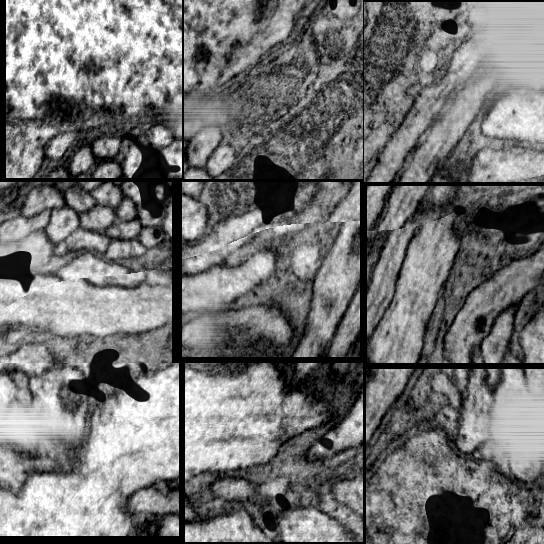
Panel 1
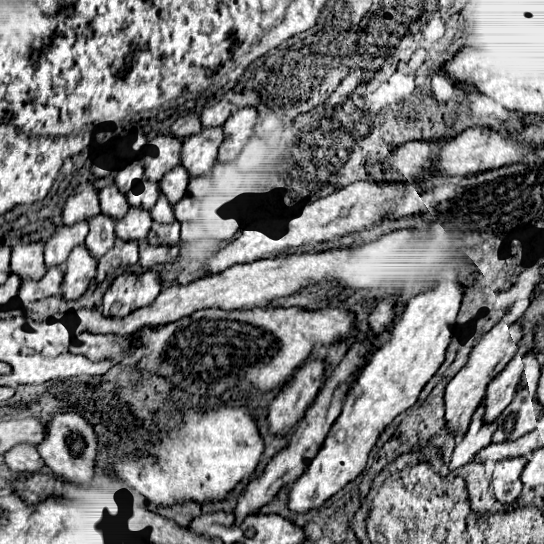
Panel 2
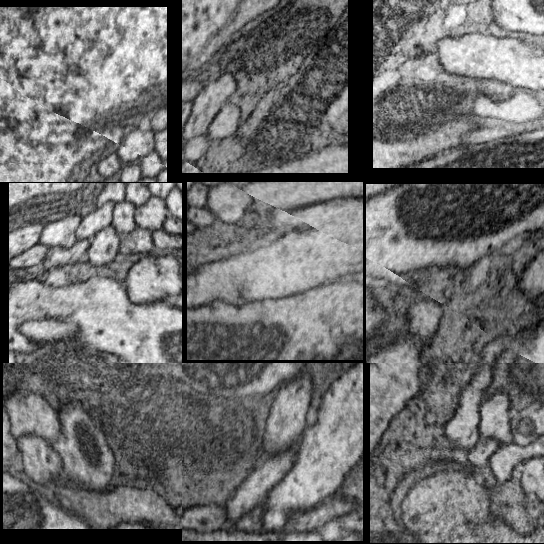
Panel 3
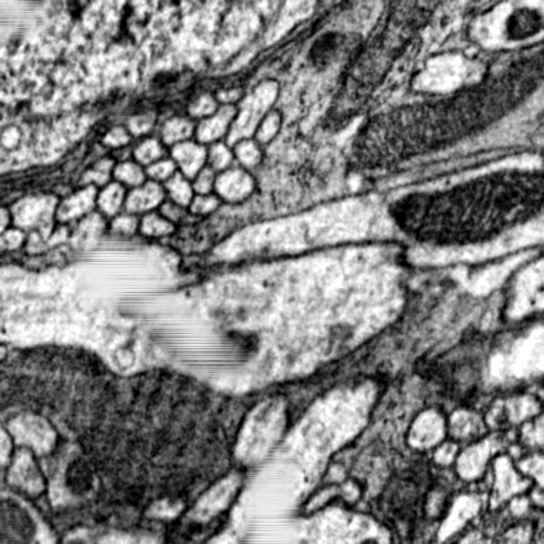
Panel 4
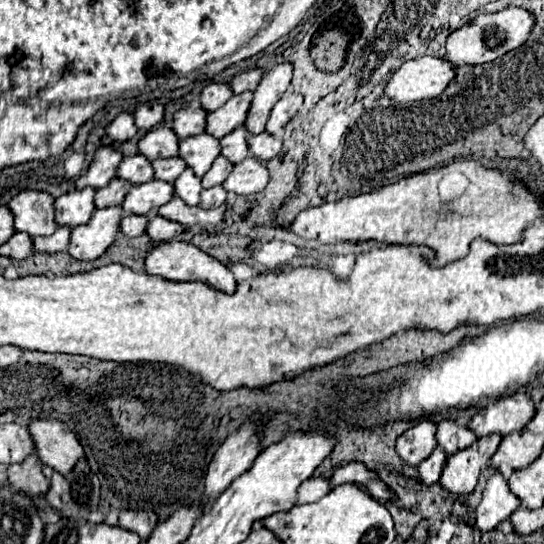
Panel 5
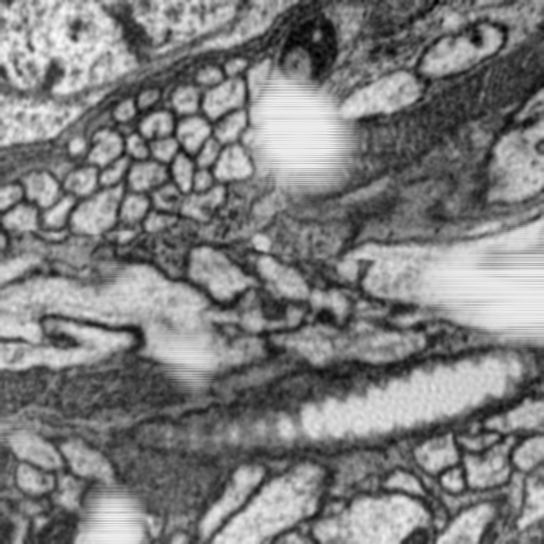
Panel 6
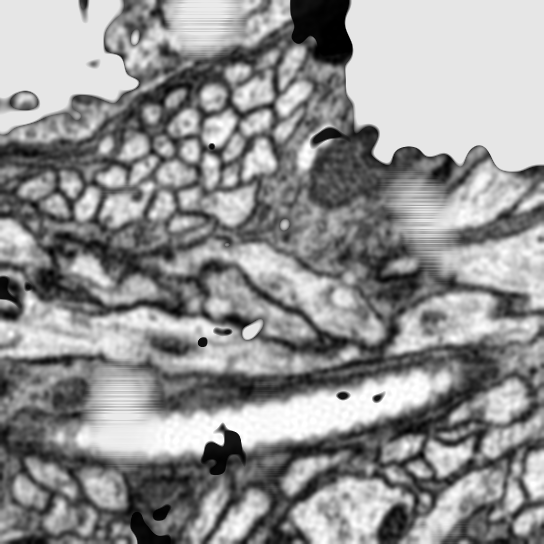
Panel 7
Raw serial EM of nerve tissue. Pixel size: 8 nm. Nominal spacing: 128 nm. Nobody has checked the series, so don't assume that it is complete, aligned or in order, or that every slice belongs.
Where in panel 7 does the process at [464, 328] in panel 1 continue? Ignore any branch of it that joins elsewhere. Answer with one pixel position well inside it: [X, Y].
[408, 446]

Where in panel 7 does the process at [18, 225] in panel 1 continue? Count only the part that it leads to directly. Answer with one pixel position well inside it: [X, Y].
[116, 177]

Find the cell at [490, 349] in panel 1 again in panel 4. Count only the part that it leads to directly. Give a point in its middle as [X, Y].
[465, 427]

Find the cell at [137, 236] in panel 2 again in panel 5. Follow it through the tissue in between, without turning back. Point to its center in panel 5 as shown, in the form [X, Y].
[144, 199]

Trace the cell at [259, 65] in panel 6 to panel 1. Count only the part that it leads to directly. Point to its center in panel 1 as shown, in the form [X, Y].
[205, 143]

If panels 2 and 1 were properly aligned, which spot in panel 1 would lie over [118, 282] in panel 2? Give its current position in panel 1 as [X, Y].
[89, 258]

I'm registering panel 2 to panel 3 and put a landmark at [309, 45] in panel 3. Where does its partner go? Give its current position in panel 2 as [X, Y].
[348, 71]

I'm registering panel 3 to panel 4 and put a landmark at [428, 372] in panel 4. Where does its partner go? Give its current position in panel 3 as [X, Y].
[444, 386]

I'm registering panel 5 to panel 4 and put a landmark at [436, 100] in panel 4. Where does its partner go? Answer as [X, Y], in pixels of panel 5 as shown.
[433, 102]

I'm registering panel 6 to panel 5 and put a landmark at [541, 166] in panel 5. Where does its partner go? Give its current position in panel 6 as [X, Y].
[540, 164]

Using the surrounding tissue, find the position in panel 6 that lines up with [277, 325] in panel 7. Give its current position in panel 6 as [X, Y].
[285, 319]

